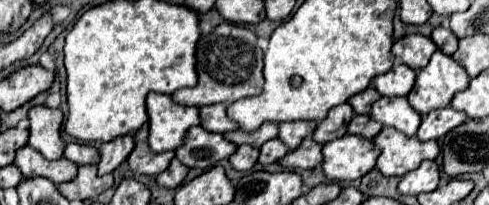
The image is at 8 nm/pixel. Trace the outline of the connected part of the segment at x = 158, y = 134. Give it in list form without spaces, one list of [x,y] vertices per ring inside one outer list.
[[[149,93],[149,145],[155,153],[175,151],[183,145],[189,127],[199,125],[199,107],[185,107],[171,99],[171,95]]]

